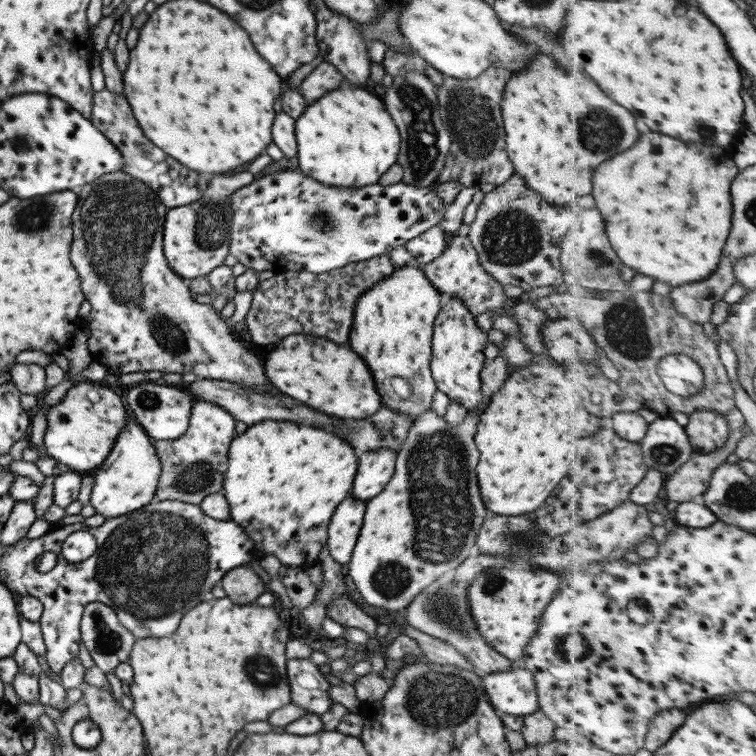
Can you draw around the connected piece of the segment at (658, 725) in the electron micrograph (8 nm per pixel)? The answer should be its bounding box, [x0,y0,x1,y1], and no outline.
[645,708,687,754]

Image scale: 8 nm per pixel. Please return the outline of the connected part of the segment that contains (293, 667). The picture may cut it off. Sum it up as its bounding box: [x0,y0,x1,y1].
[286,657,333,716]

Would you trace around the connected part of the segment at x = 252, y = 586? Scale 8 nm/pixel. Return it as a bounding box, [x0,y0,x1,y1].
[219,566,265,604]

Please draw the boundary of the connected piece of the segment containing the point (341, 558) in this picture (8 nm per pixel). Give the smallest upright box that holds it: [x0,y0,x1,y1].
[325,498,365,565]

